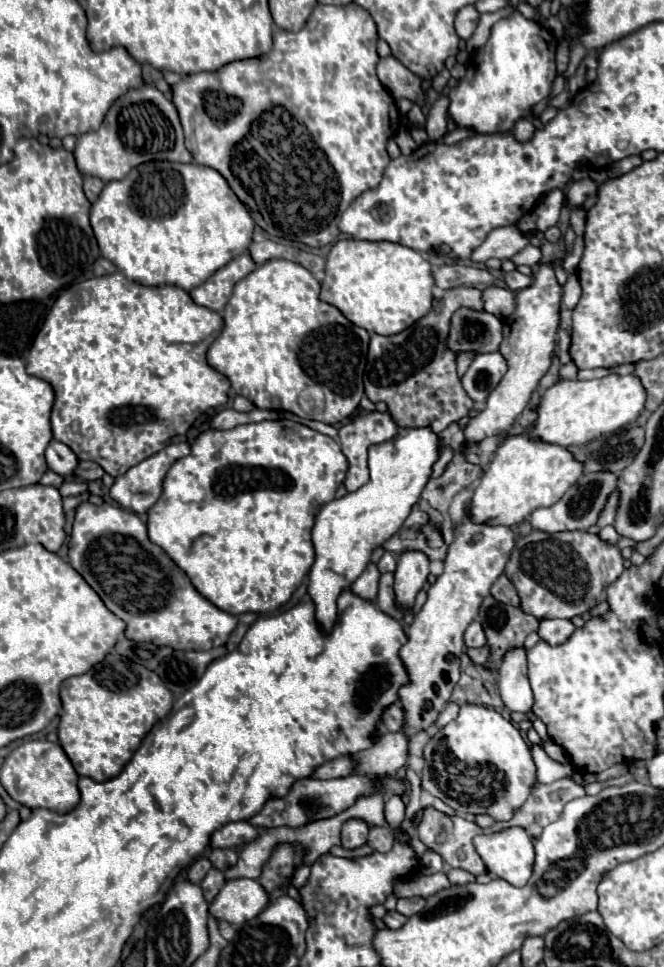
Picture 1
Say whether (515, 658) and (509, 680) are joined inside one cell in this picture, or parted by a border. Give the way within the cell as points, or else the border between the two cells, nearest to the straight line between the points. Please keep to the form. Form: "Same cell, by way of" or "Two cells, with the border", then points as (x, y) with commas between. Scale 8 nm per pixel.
Same cell, by way of (515, 669)

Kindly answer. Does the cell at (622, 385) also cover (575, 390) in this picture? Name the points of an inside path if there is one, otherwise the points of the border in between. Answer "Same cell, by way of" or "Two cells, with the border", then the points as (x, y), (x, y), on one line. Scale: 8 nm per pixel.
Same cell, by way of (598, 393)

